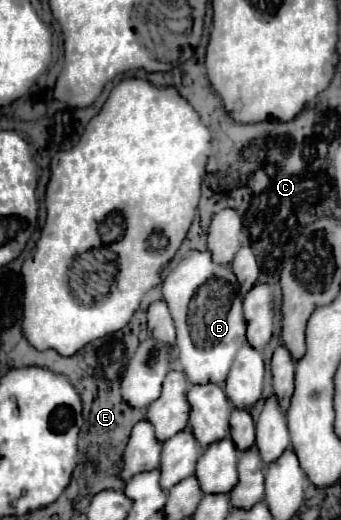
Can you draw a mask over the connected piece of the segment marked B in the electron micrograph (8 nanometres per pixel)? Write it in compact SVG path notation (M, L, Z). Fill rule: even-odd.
M189 251L163 281L163 297L177 327L179 367L191 383L223 383L245 339L243 299L231 263L213 263L211 251Z

